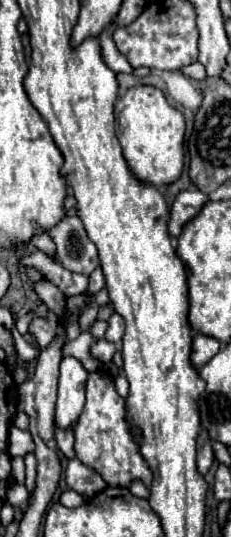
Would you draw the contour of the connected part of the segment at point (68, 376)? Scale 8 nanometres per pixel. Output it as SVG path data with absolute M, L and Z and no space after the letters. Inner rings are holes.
M63 357L61 359L55 425L69 427L69 425L77 423L81 409L85 405L87 377L89 377L89 373L79 359L75 359L75 357Z

